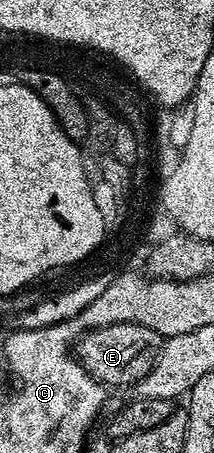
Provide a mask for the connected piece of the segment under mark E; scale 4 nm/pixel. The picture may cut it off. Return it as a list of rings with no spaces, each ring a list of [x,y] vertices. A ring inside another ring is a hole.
[[[118,323],[84,331],[77,340],[77,358],[97,382],[111,387],[127,387],[139,382],[153,369],[155,358],[165,342],[151,327],[140,323]]]

